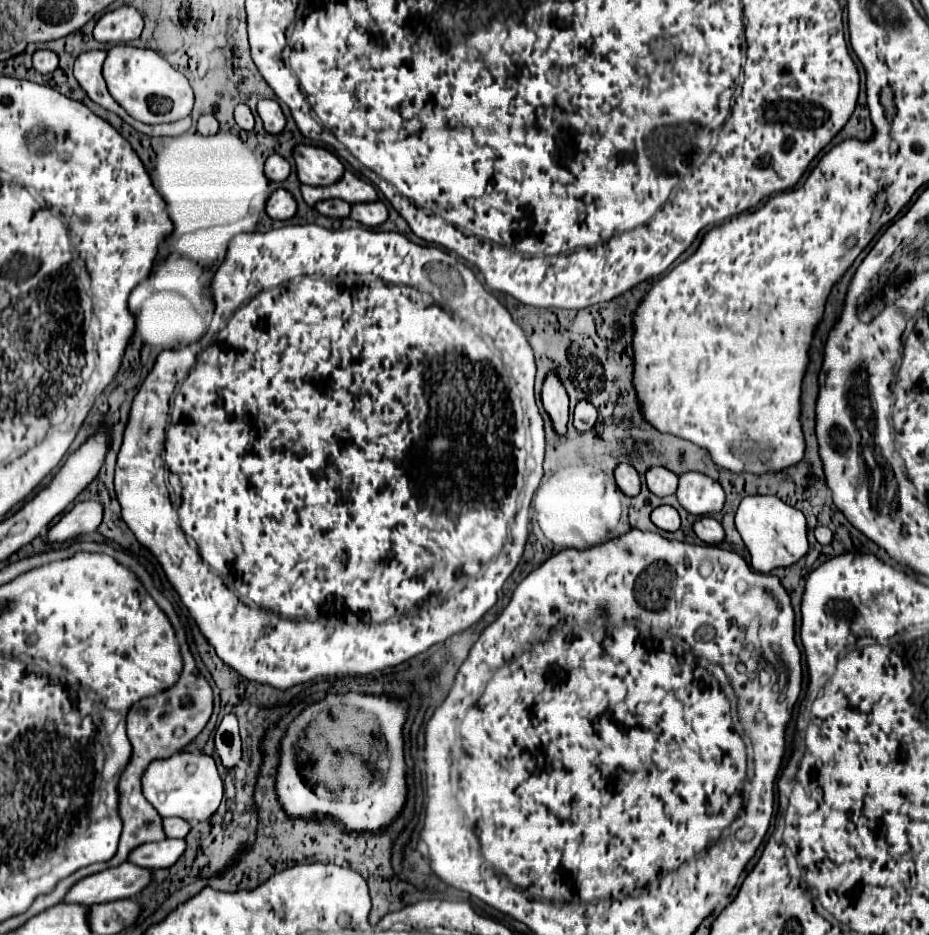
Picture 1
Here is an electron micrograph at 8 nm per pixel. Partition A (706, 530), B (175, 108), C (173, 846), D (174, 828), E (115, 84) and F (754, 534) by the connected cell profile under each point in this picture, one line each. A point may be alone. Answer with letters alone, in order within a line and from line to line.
A
B E
C
D
F

